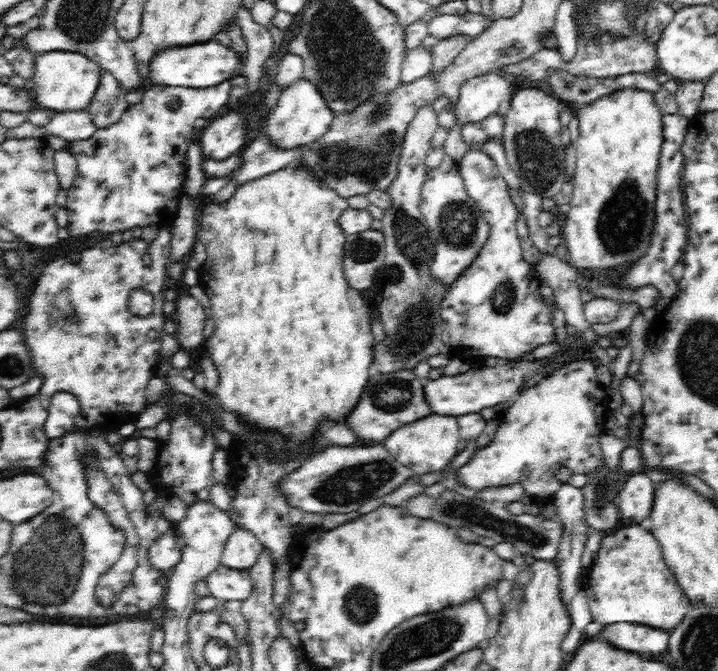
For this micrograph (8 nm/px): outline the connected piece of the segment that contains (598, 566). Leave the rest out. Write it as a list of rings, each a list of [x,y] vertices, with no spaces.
[[[620,525],[614,531],[604,534],[597,556],[581,584],[588,597],[592,620],[600,625],[632,622],[665,631],[671,631],[674,626],[678,626],[692,606],[686,595],[682,594],[682,589],[678,588],[670,569],[666,568],[662,552],[656,537],[650,530],[645,530],[640,525]]]

